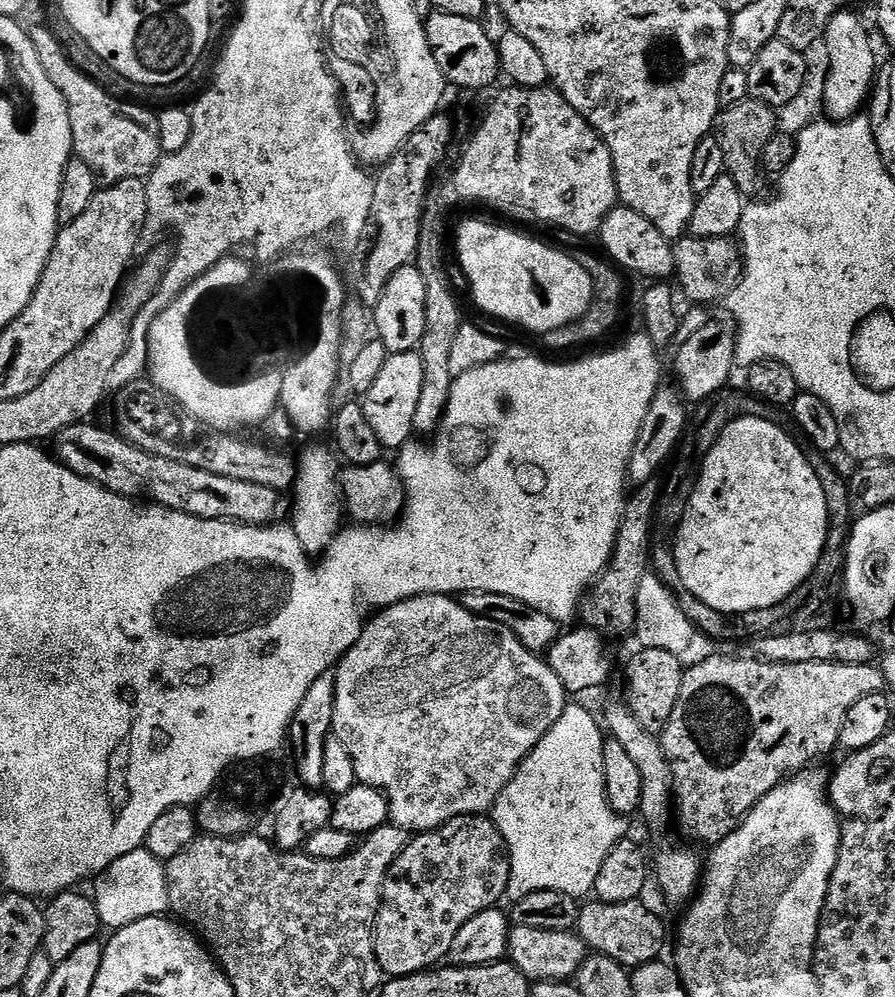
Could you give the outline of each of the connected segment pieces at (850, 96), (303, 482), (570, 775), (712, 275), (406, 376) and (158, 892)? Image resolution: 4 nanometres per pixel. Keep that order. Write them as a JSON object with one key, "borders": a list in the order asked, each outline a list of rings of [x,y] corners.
{"borders":[[[[852,10],[842,11],[824,31],[822,44],[828,47],[828,77],[824,80],[824,108],[828,112],[825,113],[837,122],[850,120],[869,103],[878,71],[878,59],[868,37],[868,28]]],[[[331,447],[328,448],[308,448],[298,456],[296,482],[290,489],[290,497],[292,496],[290,526],[298,542],[312,558],[328,551],[328,547],[342,530],[340,519],[346,516],[346,493],[342,487],[341,461],[337,453]]],[[[576,702],[569,703],[562,718],[554,722],[542,742],[538,742],[535,750],[521,762],[514,778],[492,807],[491,819],[495,820],[496,829],[508,843],[508,855],[512,858],[510,896],[513,901],[542,890],[558,890],[584,898],[587,892],[595,889],[602,862],[606,862],[610,850],[629,835],[629,821],[614,811],[608,801],[604,773],[606,732],[601,721],[597,717],[596,720],[590,709]]],[[[691,234],[675,241],[674,244],[674,273],[675,283],[680,283],[679,291],[693,300],[693,305],[712,304],[715,300],[727,301],[740,280],[744,277],[744,258],[742,248],[735,239],[723,236],[722,238],[702,238]]],[[[419,351],[391,353],[370,390],[362,396],[366,422],[370,422],[374,434],[378,434],[378,442],[382,442],[385,450],[399,450],[413,439],[414,409],[418,406],[420,395],[422,358]]],[[[143,847],[130,854],[122,854],[118,862],[99,873],[97,880],[100,881],[96,884],[94,899],[101,925],[105,929],[115,930],[142,922],[142,918],[164,916],[169,911],[165,867],[165,861],[159,860]]]]}

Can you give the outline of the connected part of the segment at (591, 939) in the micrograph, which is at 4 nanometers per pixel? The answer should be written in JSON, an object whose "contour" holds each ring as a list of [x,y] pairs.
{"contour":[[[640,900],[617,904],[595,903],[585,903],[581,907],[578,925],[578,934],[588,943],[589,949],[614,958],[629,970],[641,968],[643,964],[659,960],[665,955],[664,939],[668,932],[664,929],[663,918],[654,909],[647,908]]]}

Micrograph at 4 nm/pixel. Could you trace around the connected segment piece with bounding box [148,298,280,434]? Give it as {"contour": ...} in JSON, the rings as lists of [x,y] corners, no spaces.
{"contour":[[[178,298],[173,300],[152,323],[152,329],[148,332],[148,368],[153,385],[173,396],[203,424],[210,428],[219,428],[222,432],[236,434],[241,431],[239,428],[256,428],[263,420],[264,423],[271,421],[280,402],[279,383],[266,384],[267,382],[254,380],[245,387],[229,387],[227,392],[220,392],[217,384],[208,384],[208,380],[204,380],[204,376],[196,372],[192,356],[188,356],[183,312],[183,301]]]}

